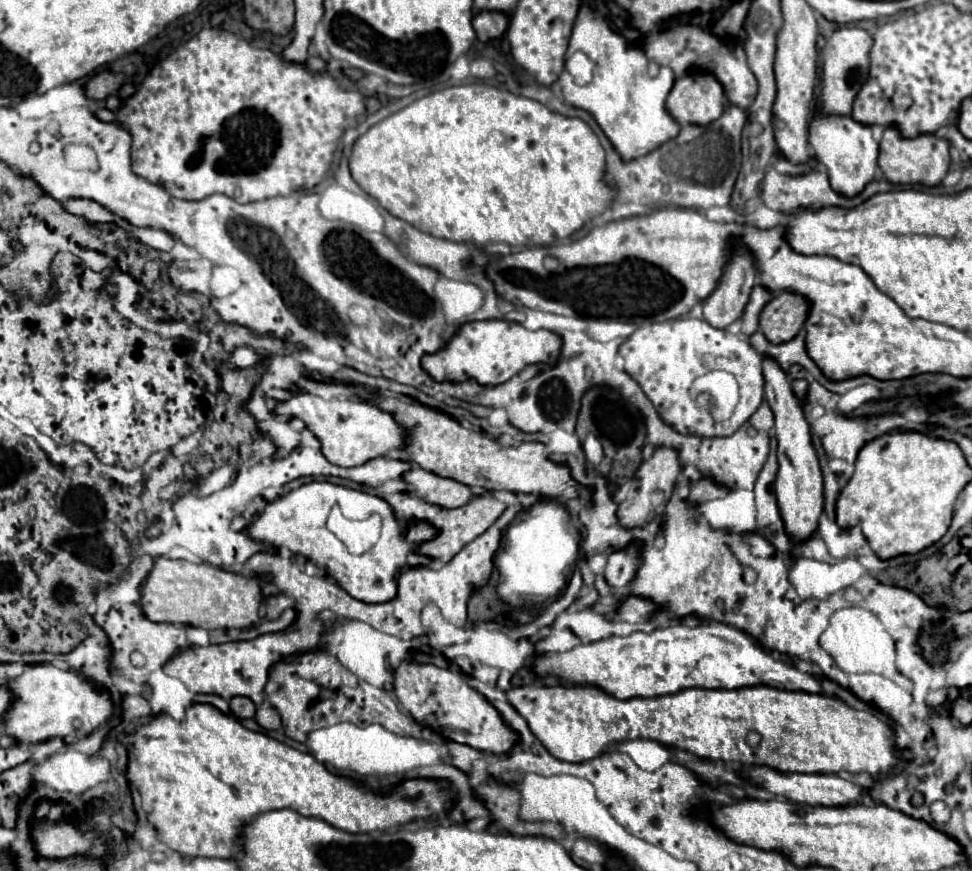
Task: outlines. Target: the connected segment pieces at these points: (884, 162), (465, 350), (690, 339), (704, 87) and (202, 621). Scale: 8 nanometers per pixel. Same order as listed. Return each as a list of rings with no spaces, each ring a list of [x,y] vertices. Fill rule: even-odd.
[[[892,125],[884,129],[884,137],[880,141],[880,157],[878,165],[884,171],[884,177],[892,183],[920,183],[920,185],[938,185],[950,167],[950,143],[944,137],[936,137],[934,133],[922,133],[914,139],[906,139]]]
[[[498,319],[472,321],[460,327],[460,331],[454,335],[446,349],[434,355],[424,355],[422,367],[436,381],[466,381],[468,377],[472,377],[480,385],[498,385],[508,381],[530,363],[540,363],[542,359],[546,359],[546,363],[554,363],[554,355],[558,355],[560,345],[562,343],[558,343],[558,335],[548,329],[528,331],[518,323]]]
[[[684,317],[642,325],[626,339],[626,343],[620,347],[620,353],[626,361],[624,369],[640,383],[644,393],[654,403],[656,411],[676,431],[690,431],[692,435],[710,437],[732,435],[742,423],[752,417],[752,413],[764,401],[762,355],[756,353],[748,341],[740,341],[728,331],[716,329],[706,321]],[[716,369],[732,373],[740,385],[740,403],[728,421],[714,421],[710,409],[696,407],[696,399],[690,397],[690,385],[694,377]]]
[[[690,71],[676,79],[666,107],[678,123],[708,125],[724,111],[724,87],[712,73]]]
[[[158,557],[146,577],[140,605],[144,615],[156,623],[182,623],[202,629],[246,629],[264,621],[260,615],[260,605],[264,599],[266,595],[260,579],[206,563],[194,565],[188,561]]]

